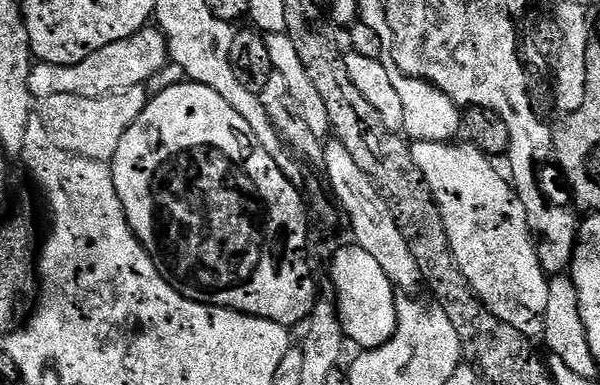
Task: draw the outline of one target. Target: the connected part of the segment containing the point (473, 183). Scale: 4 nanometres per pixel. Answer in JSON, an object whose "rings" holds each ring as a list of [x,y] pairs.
{"rings":[[[459,141],[450,142],[412,142],[412,155],[414,156],[414,164],[418,164],[418,168],[422,172],[422,176],[426,180],[426,184],[432,190],[434,200],[438,204],[438,208],[442,212],[442,220],[446,224],[446,232],[450,240],[450,248],[454,252],[454,260],[458,264],[458,268],[462,272],[462,276],[466,276],[468,285],[476,293],[482,305],[489,310],[494,316],[498,316],[498,320],[502,320],[506,324],[510,324],[514,328],[518,328],[518,332],[522,332],[525,336],[540,336],[544,333],[544,317],[546,316],[546,296],[548,295],[549,275],[544,273],[544,269],[540,264],[540,255],[538,253],[537,243],[534,241],[534,230],[528,220],[528,214],[524,211],[524,206],[520,199],[516,197],[516,191],[509,179],[504,178],[498,171],[492,167],[493,159],[487,154],[483,154],[477,146],[471,144],[463,144],[459,146]]]}

